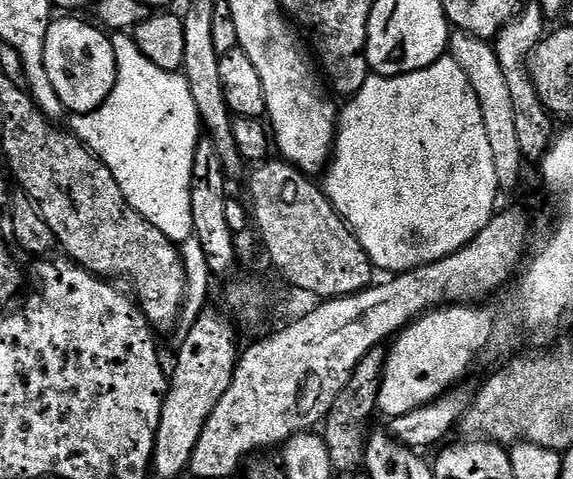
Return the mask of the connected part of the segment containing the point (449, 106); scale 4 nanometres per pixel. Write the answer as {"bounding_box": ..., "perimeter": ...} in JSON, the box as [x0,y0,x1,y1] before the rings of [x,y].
{"bounding_box":[322,54,501,274],"perimeter":[[[445,54],[428,68],[410,74],[369,75],[362,90],[358,90],[345,104],[348,105],[344,109],[341,107],[338,112],[336,143],[332,159],[323,173],[325,176],[324,180],[322,179],[322,187],[334,210],[347,222],[348,227],[358,238],[362,250],[366,250],[366,254],[372,259],[373,269],[380,271],[381,268],[382,271],[388,272],[384,274],[395,274],[438,262],[454,254],[459,248],[467,246],[492,221],[492,217],[498,211],[496,192],[501,191],[498,174],[494,170],[494,154],[490,150],[490,138],[486,138],[486,122],[482,122],[482,106],[478,106],[478,94],[474,94],[474,86],[470,86],[462,66],[458,66],[458,62],[454,62],[451,55]]]}

